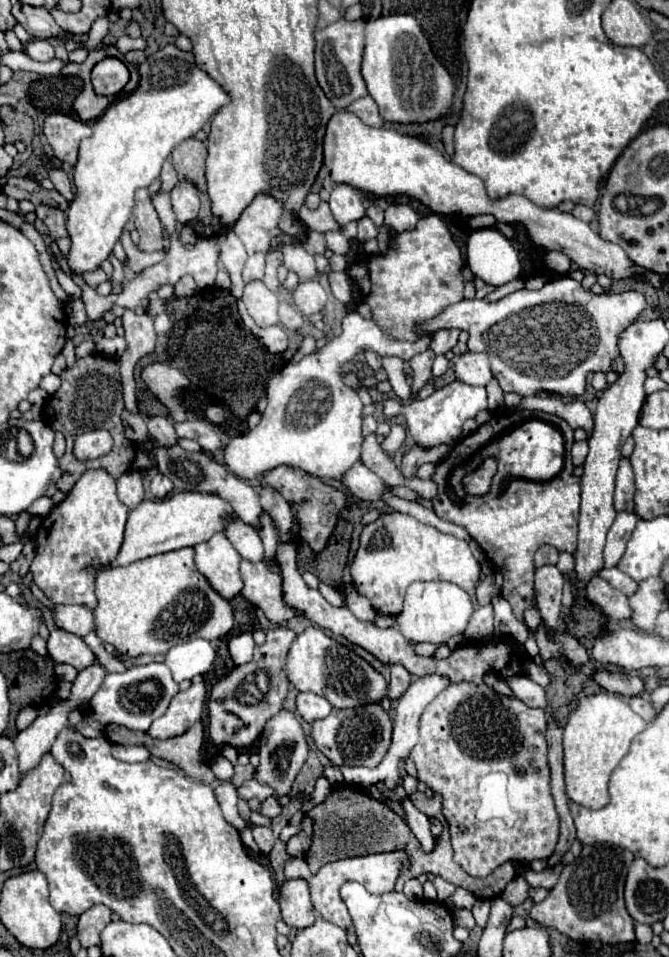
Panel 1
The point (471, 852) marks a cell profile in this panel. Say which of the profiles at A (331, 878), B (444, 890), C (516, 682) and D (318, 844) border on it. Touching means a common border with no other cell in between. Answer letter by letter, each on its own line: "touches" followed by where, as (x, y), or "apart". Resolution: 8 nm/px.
A: apart
B: apart
C: touches (526, 703)
D: touches (452, 848)

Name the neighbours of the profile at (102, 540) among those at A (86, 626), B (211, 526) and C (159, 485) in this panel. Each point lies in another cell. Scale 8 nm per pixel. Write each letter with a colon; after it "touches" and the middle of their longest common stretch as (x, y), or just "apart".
A: touches (67, 603)
B: touches (120, 544)
C: apart

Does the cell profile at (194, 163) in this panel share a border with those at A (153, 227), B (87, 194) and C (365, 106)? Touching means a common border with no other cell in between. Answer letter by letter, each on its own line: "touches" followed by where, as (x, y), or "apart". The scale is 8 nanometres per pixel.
A: apart
B: touches (178, 144)
C: apart

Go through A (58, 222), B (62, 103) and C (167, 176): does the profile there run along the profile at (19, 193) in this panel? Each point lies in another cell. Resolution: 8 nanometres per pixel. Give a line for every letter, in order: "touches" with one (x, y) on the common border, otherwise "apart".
A: touches (51, 205)
B: apart
C: apart

